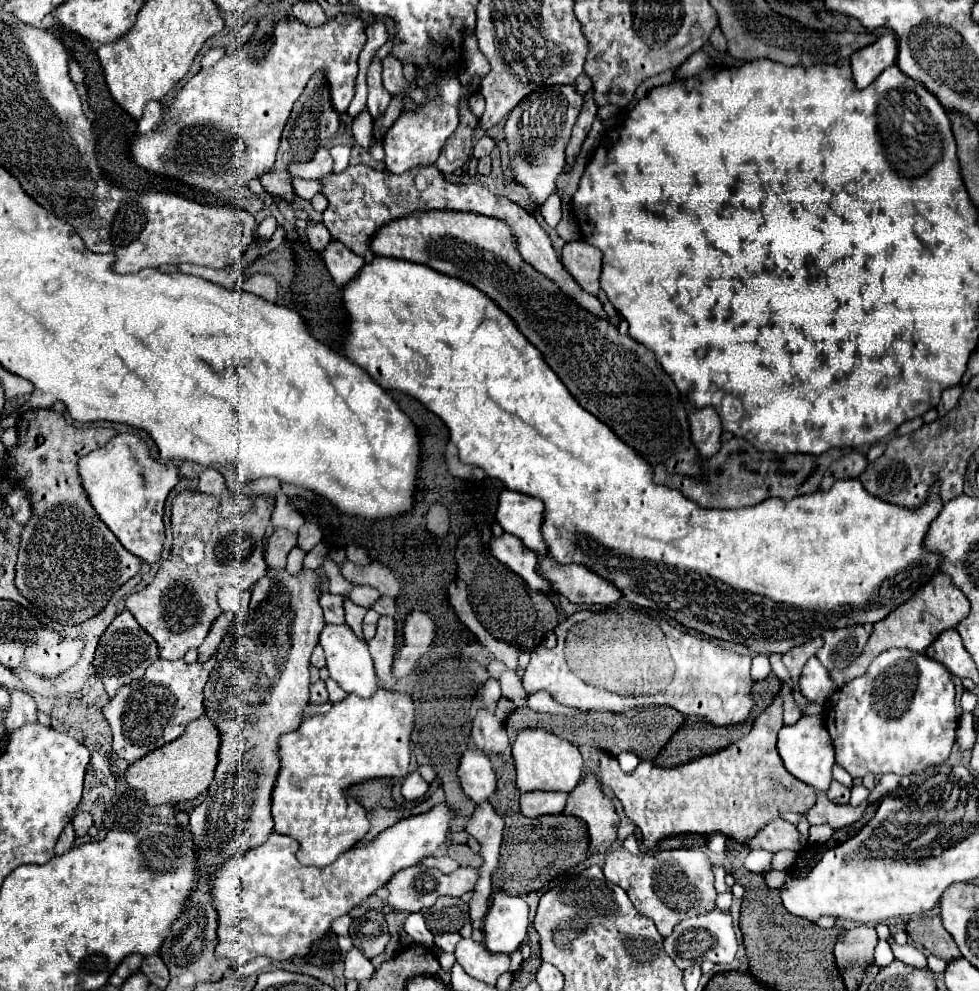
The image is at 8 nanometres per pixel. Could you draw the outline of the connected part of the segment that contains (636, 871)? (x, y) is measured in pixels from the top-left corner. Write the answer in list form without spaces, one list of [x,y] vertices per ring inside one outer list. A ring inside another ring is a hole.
[[[618,848],[606,856],[602,866],[604,876],[622,886],[630,896],[636,910],[654,920],[658,932],[666,938],[672,928],[684,918],[706,914],[716,908],[716,888],[712,862],[702,850],[666,850],[654,854],[630,854],[626,848]]]

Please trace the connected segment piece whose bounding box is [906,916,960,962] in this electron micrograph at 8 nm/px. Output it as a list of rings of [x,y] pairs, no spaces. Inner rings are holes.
[[[940,916],[910,920],[906,922],[906,932],[916,944],[924,946],[930,954],[940,956],[946,962],[960,956],[960,950],[956,948],[956,942],[952,940],[952,936],[944,930]]]

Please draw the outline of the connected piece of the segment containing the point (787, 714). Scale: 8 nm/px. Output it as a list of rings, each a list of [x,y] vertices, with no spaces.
[[[780,684],[780,688],[782,688],[782,698],[784,698],[784,724],[794,724],[802,718],[800,706],[792,702],[792,692],[786,684]]]

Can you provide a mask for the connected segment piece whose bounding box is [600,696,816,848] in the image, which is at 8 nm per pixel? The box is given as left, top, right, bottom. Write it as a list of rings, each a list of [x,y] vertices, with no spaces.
[[[776,696],[772,704],[754,720],[752,730],[744,734],[740,740],[732,742],[732,746],[726,746],[724,750],[700,756],[692,762],[686,762],[674,768],[660,768],[644,760],[632,774],[622,772],[618,760],[612,758],[610,754],[604,754],[600,758],[600,782],[602,786],[610,788],[616,794],[616,798],[620,798],[626,816],[640,828],[642,842],[646,848],[654,848],[666,836],[684,834],[684,832],[696,832],[696,834],[722,832],[738,842],[748,842],[748,838],[752,838],[754,832],[758,832],[770,820],[778,818],[780,812],[790,810],[790,812],[806,814],[810,806],[816,802],[814,788],[794,778],[784,768],[778,756],[776,734],[782,726],[784,726],[782,724],[782,702],[780,702],[780,696]]]

